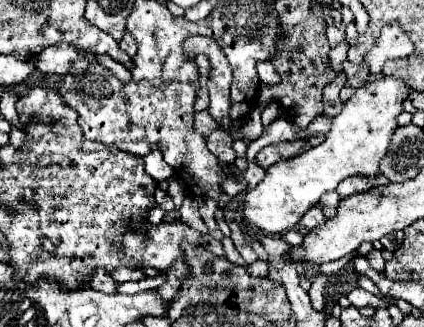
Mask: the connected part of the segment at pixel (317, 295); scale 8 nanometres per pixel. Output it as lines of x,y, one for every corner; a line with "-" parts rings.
318,274
312,283
310,291
308,291
308,295
310,295
310,299
312,299
312,305
314,305
314,309
318,309
318,311
322,311
322,307
326,305
323,292
325,286
329,284
327,282
329,282
330,278
331,276

